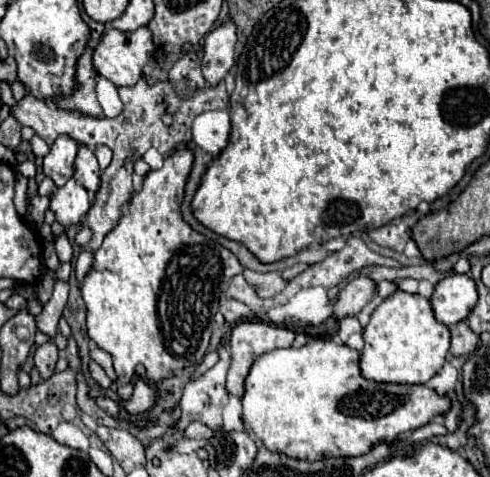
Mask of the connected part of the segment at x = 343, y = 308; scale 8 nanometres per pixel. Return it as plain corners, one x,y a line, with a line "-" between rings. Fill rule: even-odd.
357,276
349,284
345,284
337,296
337,304
333,314
337,318
357,316
363,306
367,306
377,292
377,284
369,276

